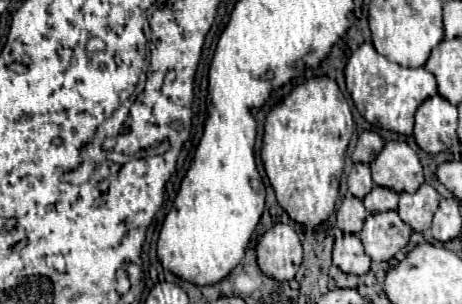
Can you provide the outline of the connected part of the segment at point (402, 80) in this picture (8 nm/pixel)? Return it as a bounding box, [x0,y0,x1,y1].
[344,43,436,135]

